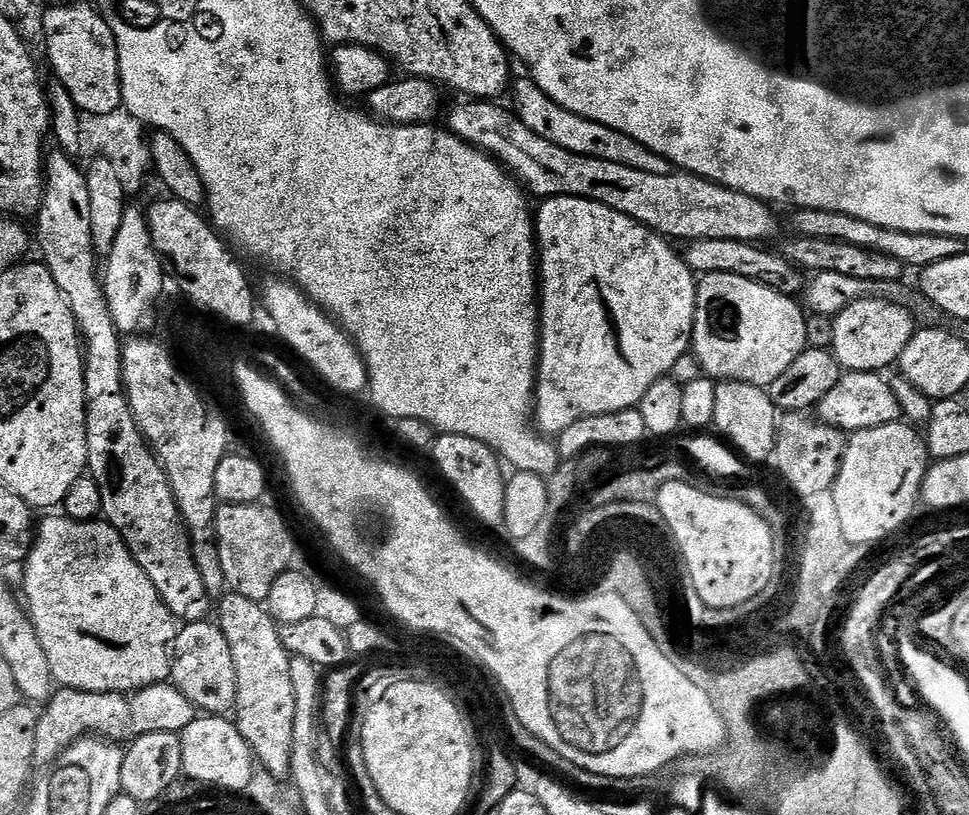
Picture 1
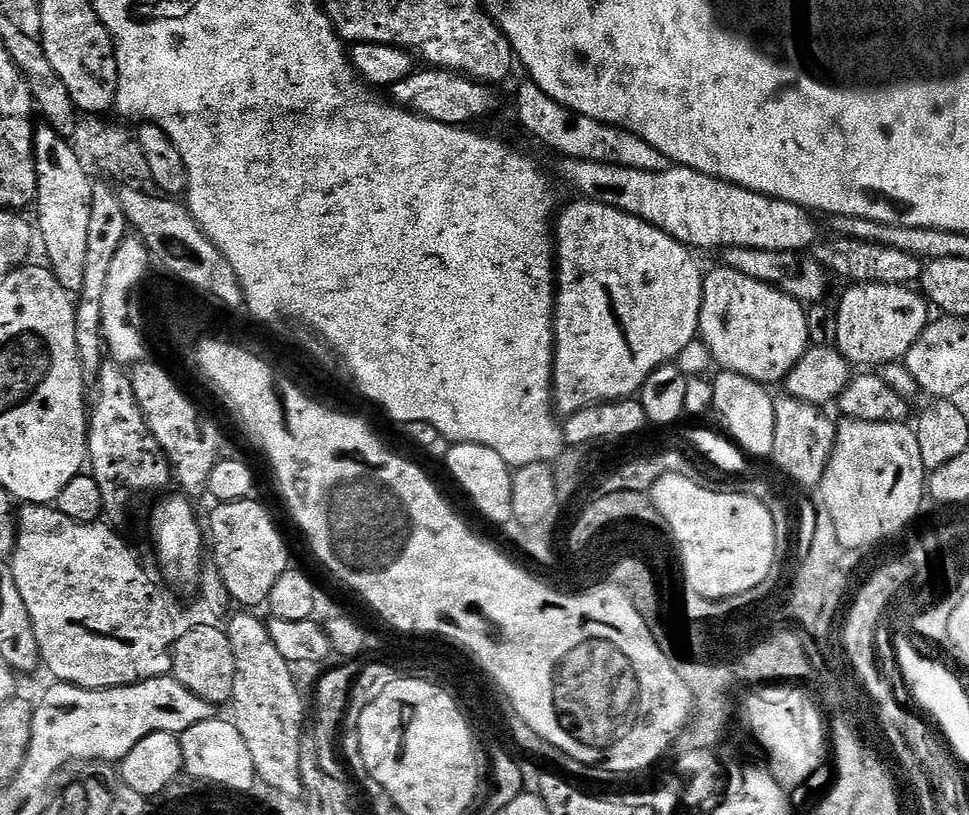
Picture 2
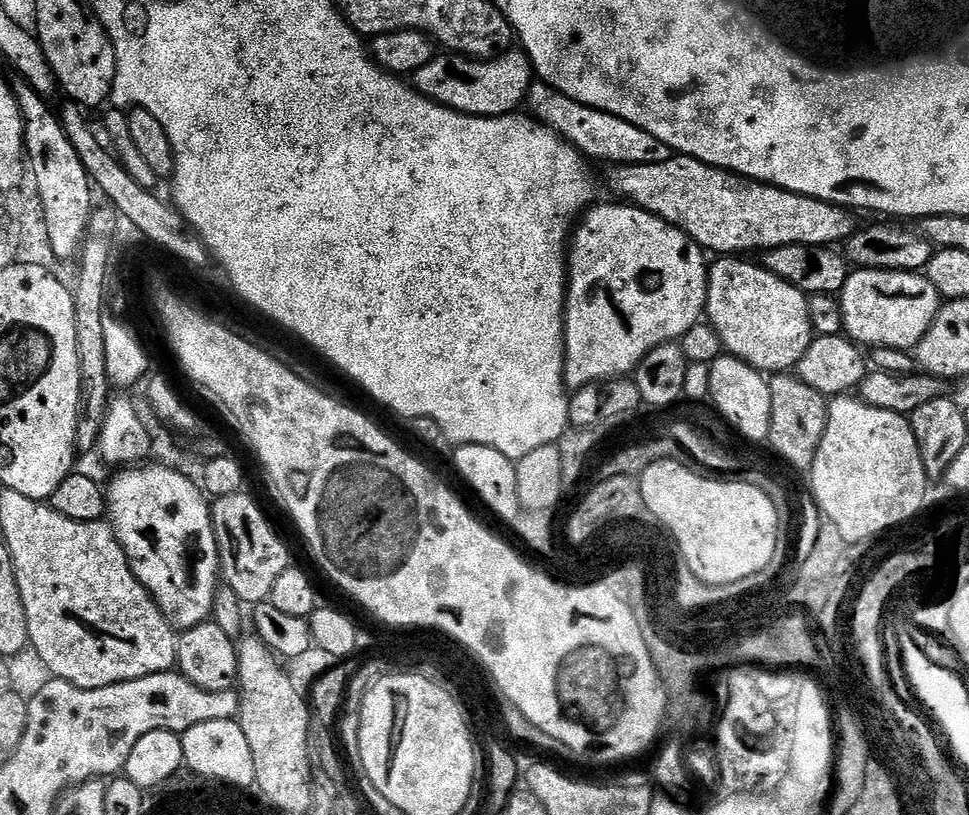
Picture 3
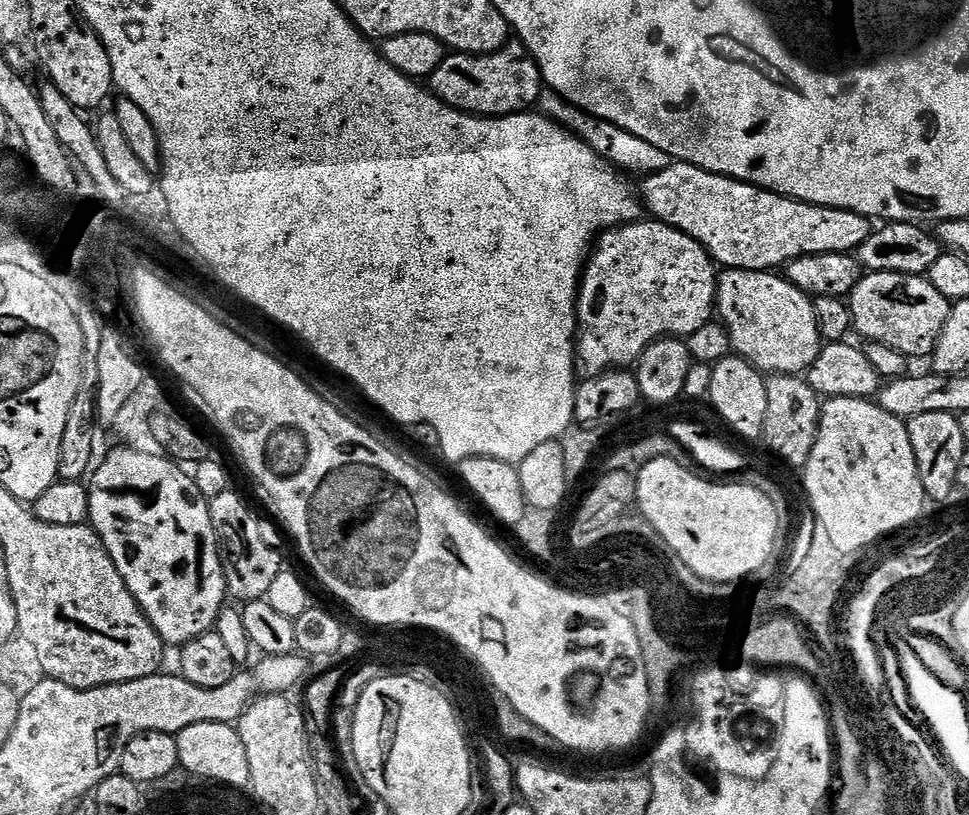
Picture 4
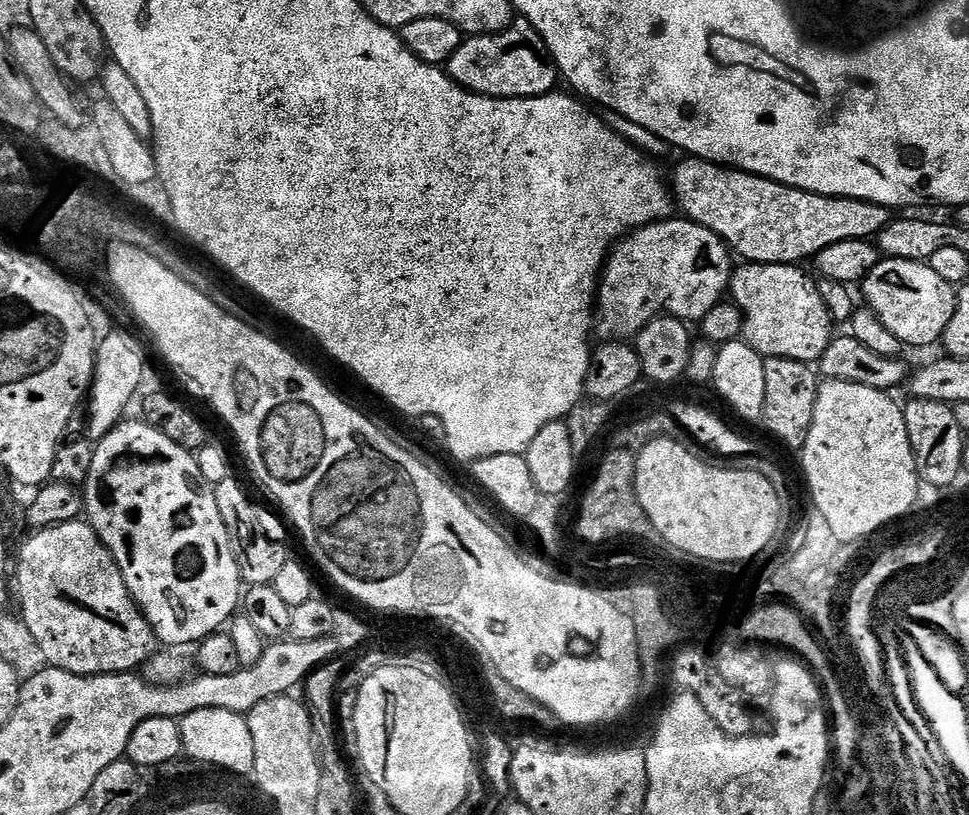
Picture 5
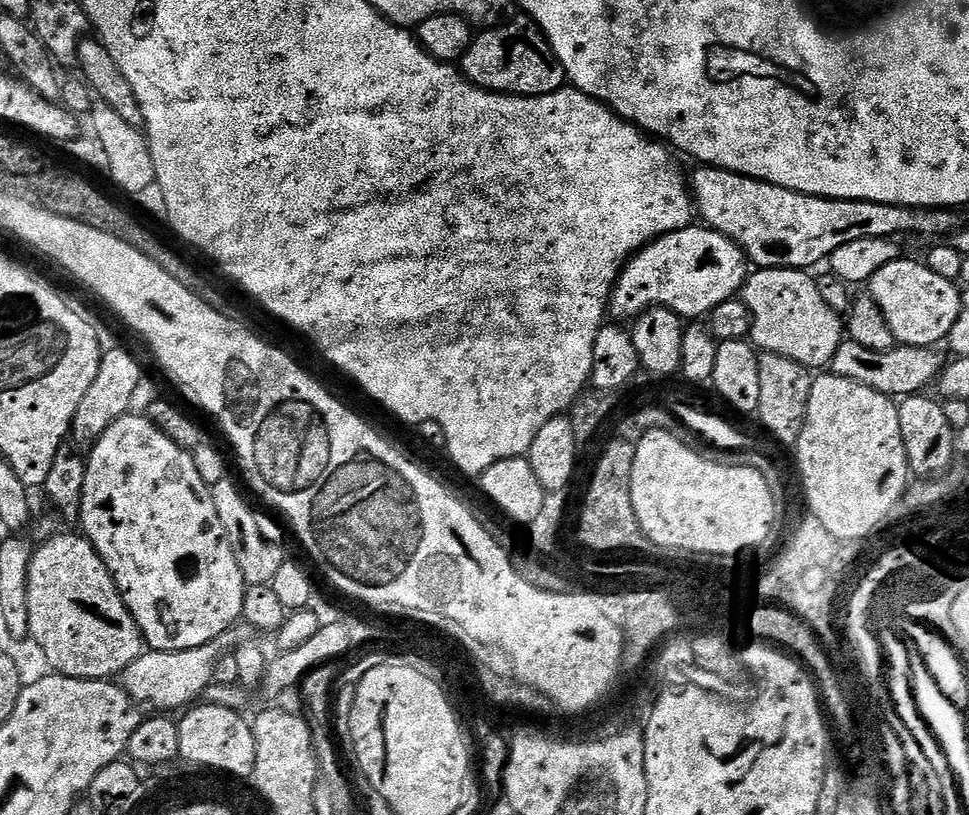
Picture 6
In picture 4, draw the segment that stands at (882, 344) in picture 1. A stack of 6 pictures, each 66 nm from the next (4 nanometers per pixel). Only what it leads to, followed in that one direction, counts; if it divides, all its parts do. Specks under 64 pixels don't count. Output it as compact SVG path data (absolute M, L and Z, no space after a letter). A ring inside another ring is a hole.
M868 272L861 275L850 293L850 311L855 331L861 332L865 341L890 346L903 356L915 358L920 351L933 347L936 335L942 330L952 304L928 281L927 275L911 276L905 272Z

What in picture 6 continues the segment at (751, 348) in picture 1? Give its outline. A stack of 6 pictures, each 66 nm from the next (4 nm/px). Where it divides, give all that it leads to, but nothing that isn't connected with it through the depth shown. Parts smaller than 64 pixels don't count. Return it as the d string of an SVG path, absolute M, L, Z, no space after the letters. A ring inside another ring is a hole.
M761 268L744 281L742 299L752 315L751 343L760 352L782 354L809 370L824 370L831 365L838 346L846 339L846 324L841 313L826 306L826 298L822 298L816 280L808 275L799 268Z

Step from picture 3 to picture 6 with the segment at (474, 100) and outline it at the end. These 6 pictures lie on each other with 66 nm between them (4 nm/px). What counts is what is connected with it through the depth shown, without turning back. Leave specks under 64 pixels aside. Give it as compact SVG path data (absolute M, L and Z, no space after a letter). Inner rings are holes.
M520 14L517 17L517 20L509 19L496 28L481 31L473 39L464 57L458 61L459 71L464 73L465 78L471 84L485 88L487 92L502 92L506 96L545 96L551 92L557 92L566 84L562 62L558 62L550 42L545 38L537 24L527 15Z

